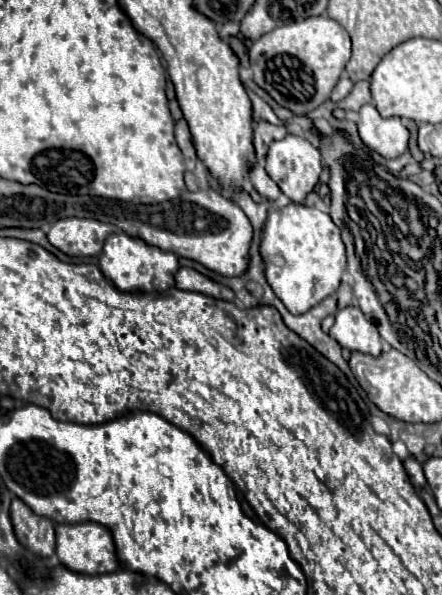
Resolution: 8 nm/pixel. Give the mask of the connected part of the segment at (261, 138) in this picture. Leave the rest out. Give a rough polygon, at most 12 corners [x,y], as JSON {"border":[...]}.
{"border":[[259,121],[253,133],[257,159],[263,161],[269,145],[287,135],[283,125]]}

